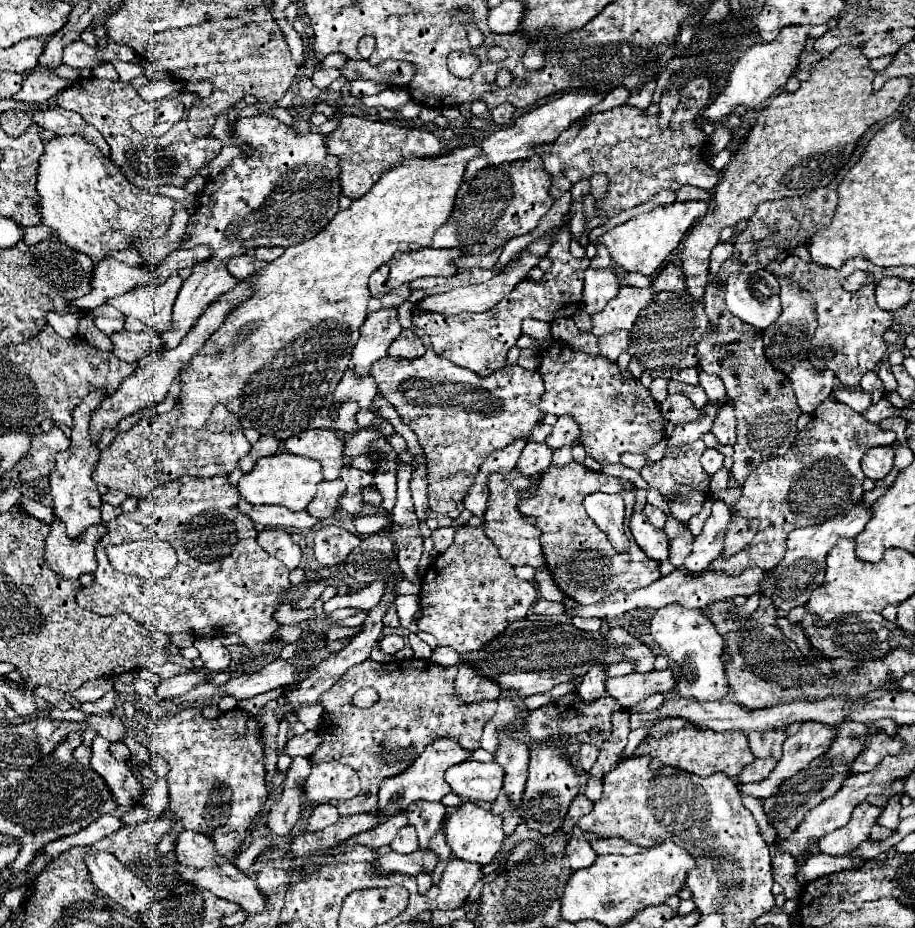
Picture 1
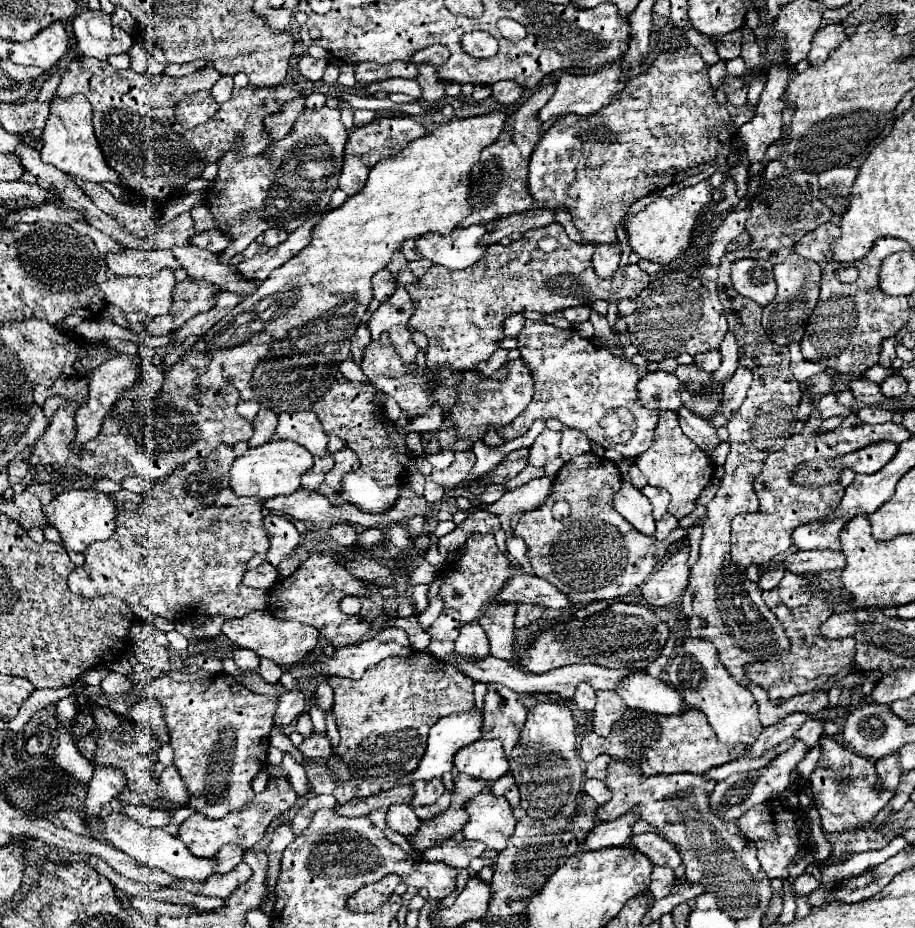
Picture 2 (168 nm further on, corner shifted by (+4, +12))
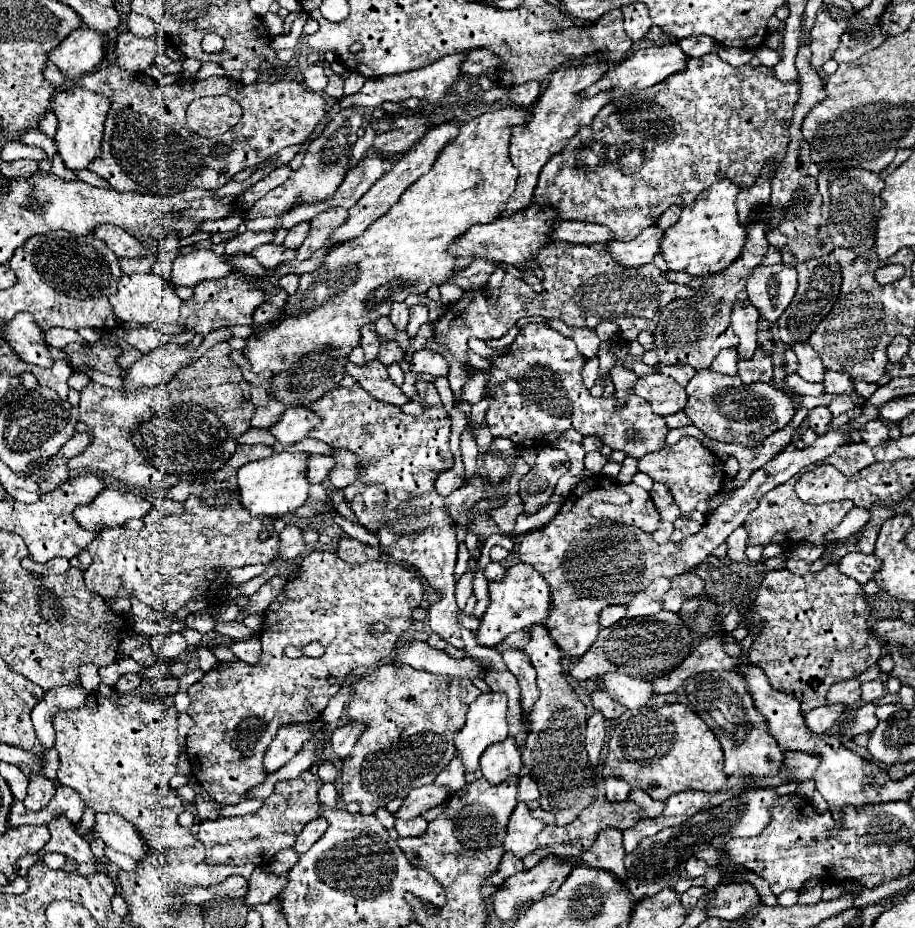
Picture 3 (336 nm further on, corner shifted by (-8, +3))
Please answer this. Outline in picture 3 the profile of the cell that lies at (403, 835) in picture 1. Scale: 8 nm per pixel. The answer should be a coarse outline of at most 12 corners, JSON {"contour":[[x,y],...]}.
{"contour":[[424,817],[396,819],[400,837],[424,835],[428,823]]}

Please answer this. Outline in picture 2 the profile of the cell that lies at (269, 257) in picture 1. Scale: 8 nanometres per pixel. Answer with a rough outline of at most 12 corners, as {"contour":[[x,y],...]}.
{"contour":[[284,228],[264,232],[264,244],[268,248],[282,244],[288,236]]}

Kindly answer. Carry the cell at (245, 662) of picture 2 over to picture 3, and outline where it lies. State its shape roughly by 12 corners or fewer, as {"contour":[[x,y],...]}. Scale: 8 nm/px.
{"contour":[[238,641],[232,651],[254,665],[260,659],[260,641]]}

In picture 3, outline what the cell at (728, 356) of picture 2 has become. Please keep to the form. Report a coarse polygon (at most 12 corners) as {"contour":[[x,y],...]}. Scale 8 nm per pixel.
{"contour":[[746,291],[736,295],[732,327],[738,355],[750,359],[756,349],[758,309]]}

